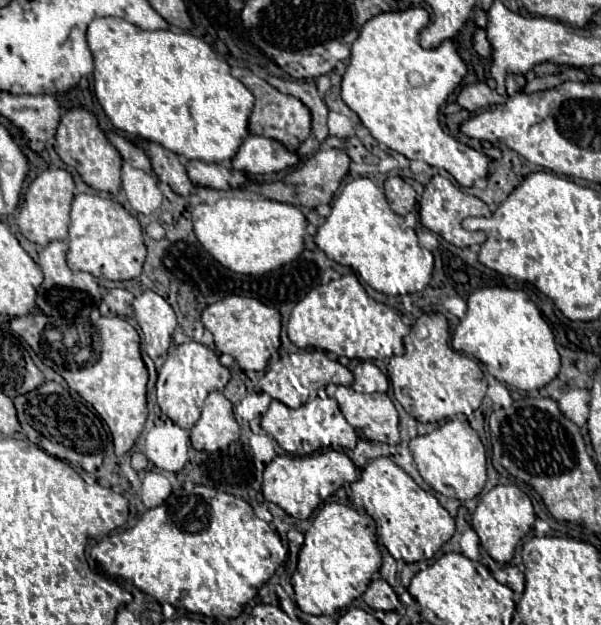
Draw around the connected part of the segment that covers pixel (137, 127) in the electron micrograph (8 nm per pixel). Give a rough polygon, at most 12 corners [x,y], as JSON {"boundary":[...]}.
{"boundary":[[89,25],[117,129],[233,159],[255,97],[203,39]]}

